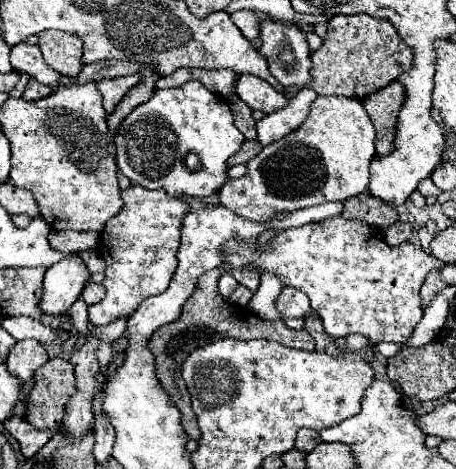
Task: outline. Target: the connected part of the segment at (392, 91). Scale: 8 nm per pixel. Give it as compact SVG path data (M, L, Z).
M392 81L384 89L366 97L366 111L376 127L376 155L384 157L394 149L396 119L404 105L406 89L400 81Z

